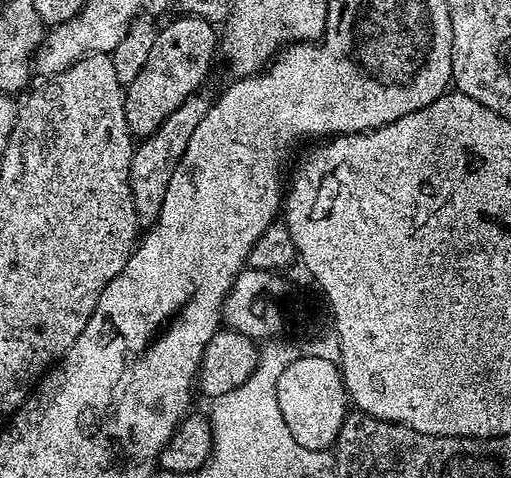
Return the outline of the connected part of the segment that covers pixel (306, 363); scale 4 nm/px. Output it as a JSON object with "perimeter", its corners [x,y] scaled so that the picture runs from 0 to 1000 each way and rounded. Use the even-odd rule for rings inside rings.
{"perimeter":[[[589,741],[542,791],[538,810],[550,874],[573,914],[573,925],[601,941],[638,944],[658,921],[679,868],[683,831],[671,805],[669,780],[650,751],[620,741]]]}

